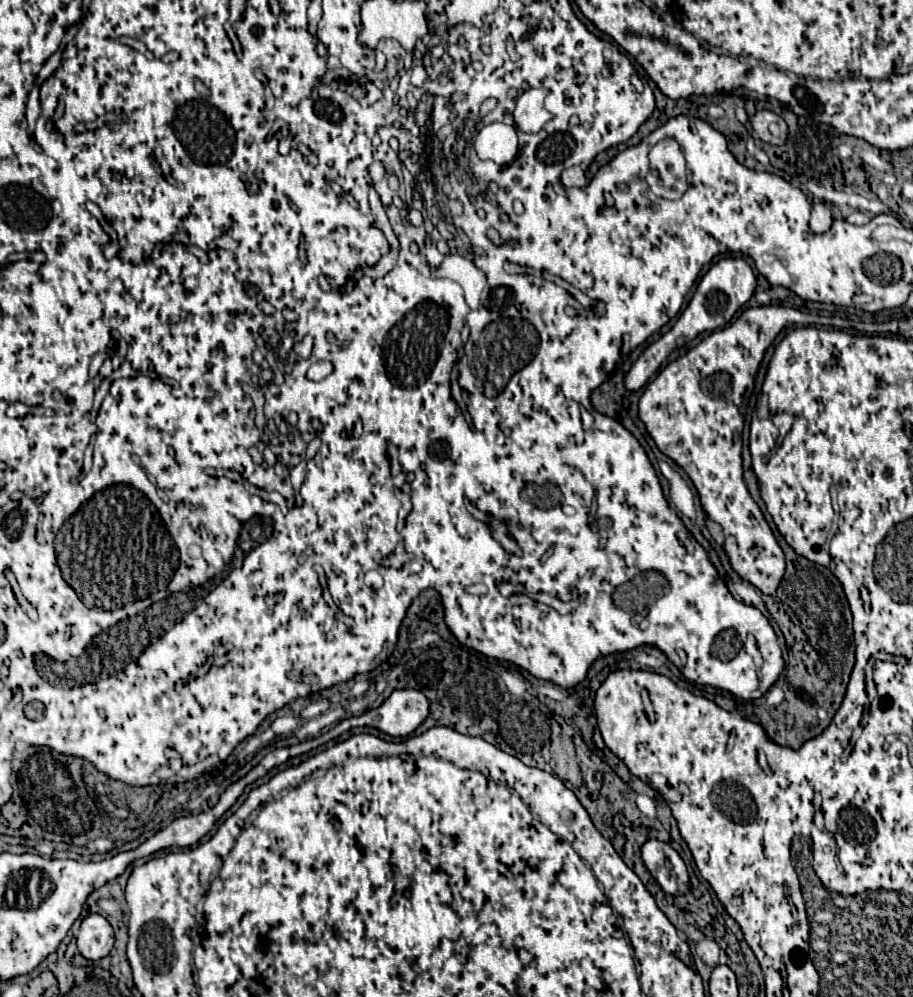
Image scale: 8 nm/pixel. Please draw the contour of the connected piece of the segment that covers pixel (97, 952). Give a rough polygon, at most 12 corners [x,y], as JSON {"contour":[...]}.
{"contour":[[88,914],[76,936],[88,960],[108,956],[114,946],[110,922]]}

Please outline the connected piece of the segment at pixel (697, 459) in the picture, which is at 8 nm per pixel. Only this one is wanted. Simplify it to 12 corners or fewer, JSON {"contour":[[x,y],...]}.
{"contour":[[744,310],[640,396],[656,446],[774,594],[786,556],[742,480],[740,406],[766,348],[832,318]]}

